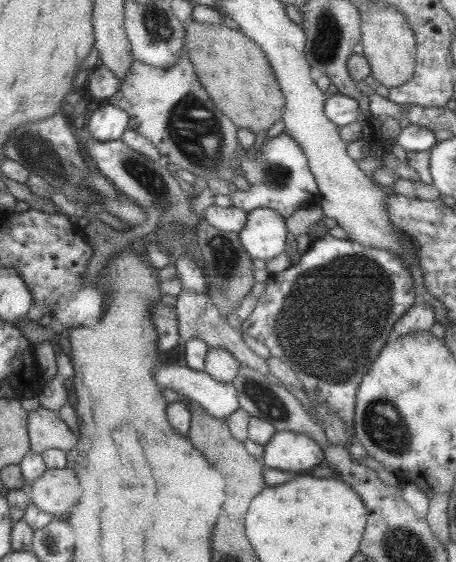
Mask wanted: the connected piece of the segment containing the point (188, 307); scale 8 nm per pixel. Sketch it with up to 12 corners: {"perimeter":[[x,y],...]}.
{"perimeter":[[182,290],[174,308],[180,345],[197,337],[269,374],[207,294]]}

